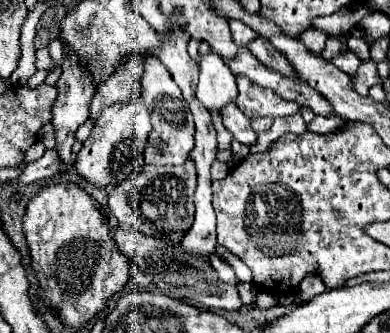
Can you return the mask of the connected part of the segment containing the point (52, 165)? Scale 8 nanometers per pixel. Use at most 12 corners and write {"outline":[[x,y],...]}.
{"outline":[[56,150],[26,164],[20,184],[46,180],[62,172]]}

